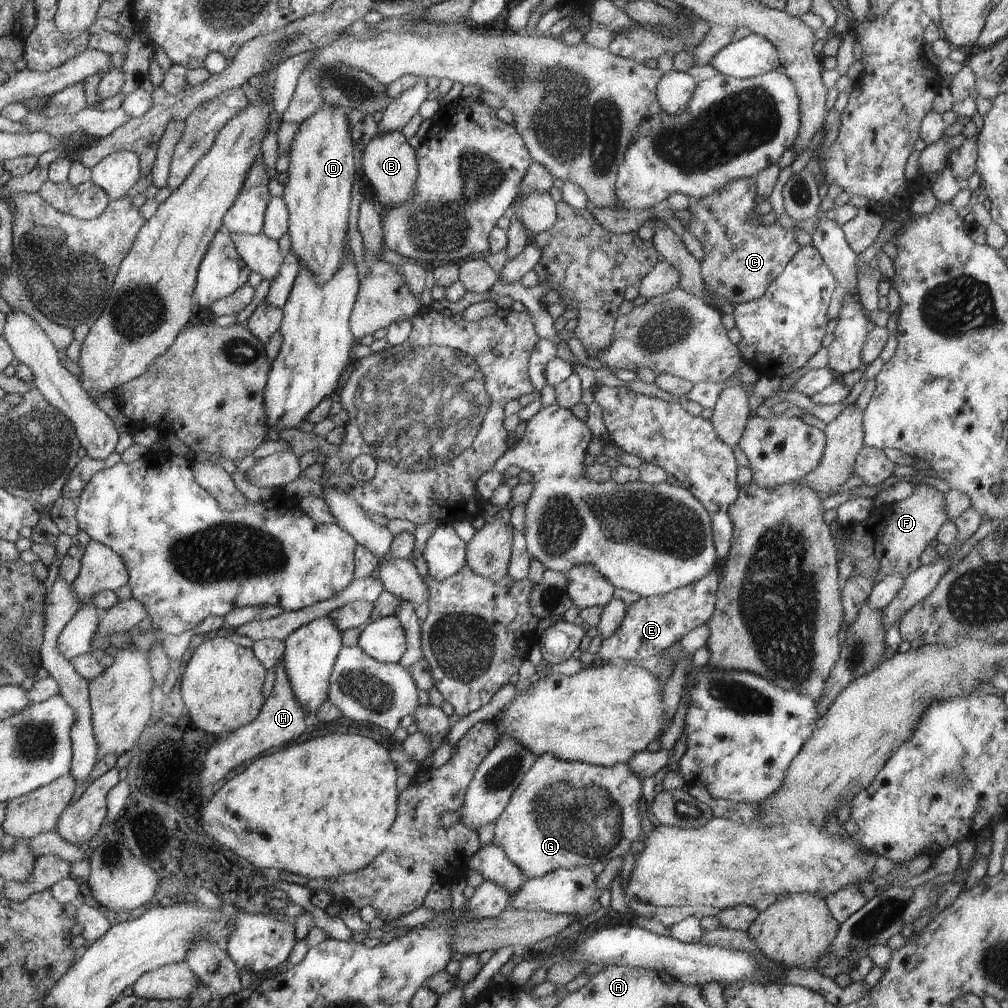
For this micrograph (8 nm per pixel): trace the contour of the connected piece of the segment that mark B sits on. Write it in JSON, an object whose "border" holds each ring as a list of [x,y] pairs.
{"border":[[[379,132],[366,146],[360,166],[369,191],[383,208],[406,204],[416,196],[419,180],[418,156],[401,132]]]}

